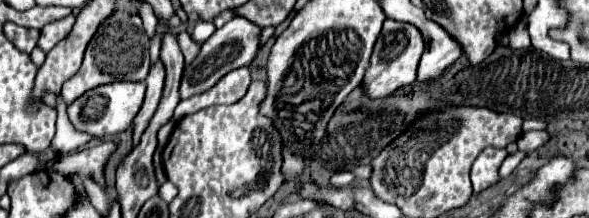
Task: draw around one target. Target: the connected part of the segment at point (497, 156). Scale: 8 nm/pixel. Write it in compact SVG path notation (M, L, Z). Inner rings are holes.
M487 147L481 151L481 155L477 157L477 161L473 163L471 169L471 183L473 183L473 193L479 193L483 189L487 189L489 185L499 181L497 169L503 163L503 159L507 157L505 149L495 149L495 147Z

